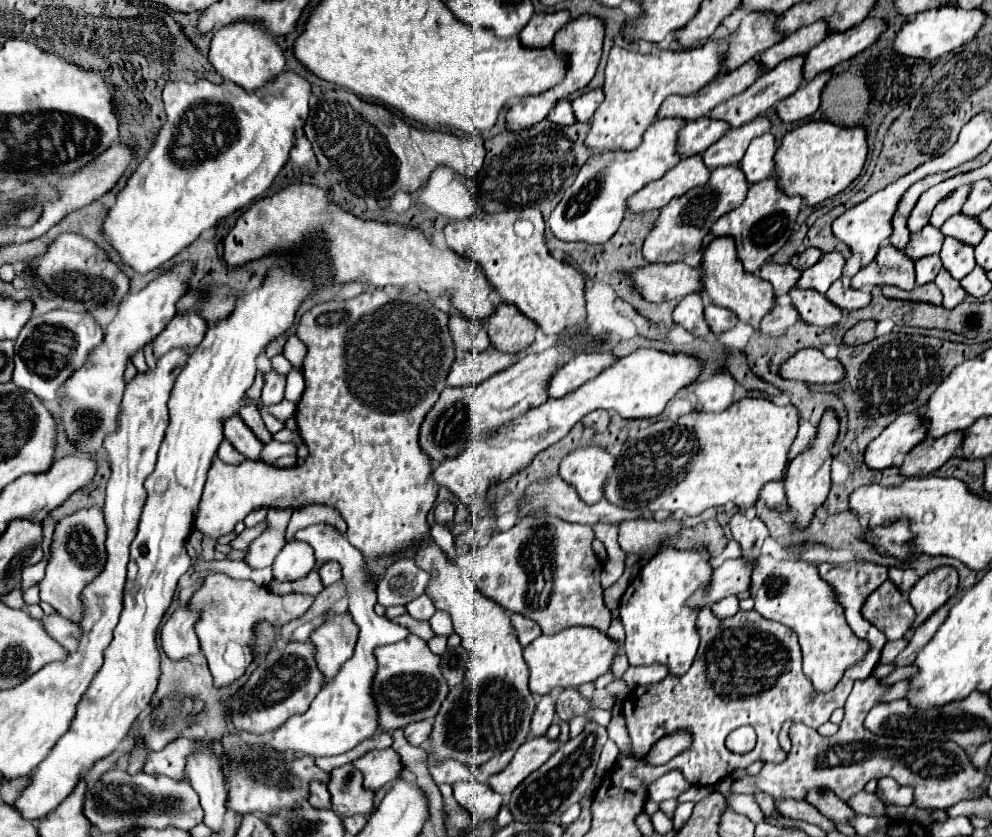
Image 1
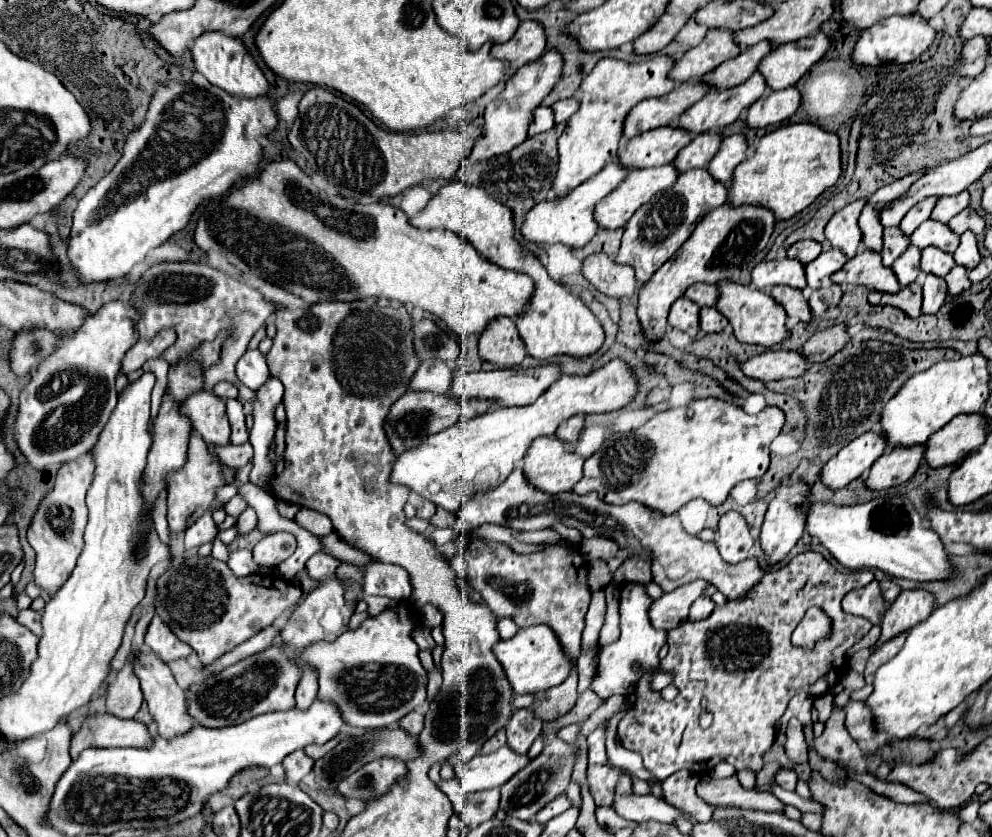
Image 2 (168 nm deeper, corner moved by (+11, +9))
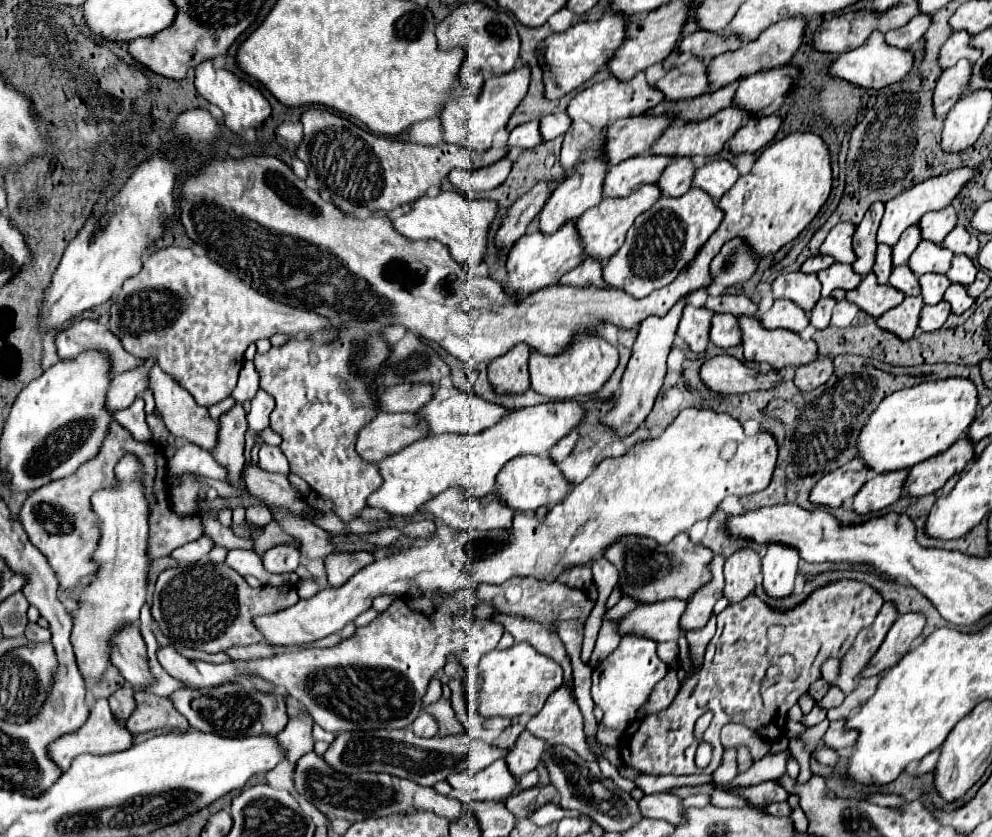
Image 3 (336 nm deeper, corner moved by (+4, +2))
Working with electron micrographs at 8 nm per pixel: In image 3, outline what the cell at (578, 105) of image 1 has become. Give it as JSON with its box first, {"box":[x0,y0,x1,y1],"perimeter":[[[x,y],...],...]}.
{"box":[539,113,571,141],"perimeter":[[[555,113],[555,115],[545,115],[543,119],[539,119],[539,125],[541,125],[539,131],[543,135],[543,141],[551,141],[569,129],[571,119],[565,113]]]}

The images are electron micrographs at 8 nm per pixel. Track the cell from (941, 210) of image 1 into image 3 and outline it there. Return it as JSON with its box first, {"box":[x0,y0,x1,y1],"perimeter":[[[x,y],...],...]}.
{"box":[891,225,921,267],"perimeter":[[[911,225],[903,235],[901,239],[893,245],[893,251],[891,251],[891,261],[893,261],[893,267],[899,267],[899,265],[905,265],[909,255],[915,251],[915,247],[921,243],[921,233],[919,233],[919,227],[917,225]]]}

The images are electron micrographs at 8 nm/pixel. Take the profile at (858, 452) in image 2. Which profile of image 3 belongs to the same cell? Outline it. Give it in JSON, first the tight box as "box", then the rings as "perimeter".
{"box":[809,459,871,507],"perimeter":[[[853,459],[819,479],[809,493],[809,501],[813,505],[841,507],[863,487],[869,475],[871,471],[863,463],[859,463],[859,459]]]}

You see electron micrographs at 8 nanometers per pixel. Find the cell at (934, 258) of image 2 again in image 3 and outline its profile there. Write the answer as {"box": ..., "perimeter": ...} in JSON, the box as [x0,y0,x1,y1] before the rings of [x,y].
{"box":[919,273,951,305],"perimeter":[[[927,273],[919,277],[919,283],[921,283],[921,297],[925,305],[939,303],[943,299],[945,289],[951,285],[951,281],[945,275],[937,275],[937,273]]]}

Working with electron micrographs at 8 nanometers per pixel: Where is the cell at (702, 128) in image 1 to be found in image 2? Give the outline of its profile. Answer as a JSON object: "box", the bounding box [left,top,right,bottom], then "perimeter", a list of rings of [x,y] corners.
{"box":[618,126,694,168],"perimeter":[[[676,126],[668,128],[654,128],[652,132],[644,132],[634,136],[626,150],[620,150],[618,156],[624,166],[628,168],[646,168],[646,166],[662,166],[670,164],[676,154],[692,142],[694,136],[688,132],[680,132]]]}

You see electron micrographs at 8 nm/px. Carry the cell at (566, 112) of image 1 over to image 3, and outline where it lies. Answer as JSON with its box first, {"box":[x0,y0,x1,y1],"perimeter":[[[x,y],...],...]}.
{"box":[507,121,541,149],"perimeter":[[[529,121],[529,123],[515,127],[507,139],[509,147],[519,147],[519,149],[533,149],[539,143],[541,143],[539,121]]]}

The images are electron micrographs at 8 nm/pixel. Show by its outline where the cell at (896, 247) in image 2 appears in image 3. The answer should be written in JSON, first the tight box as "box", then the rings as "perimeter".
{"box":[873,245,891,285],"perimeter":[[[879,245],[877,247],[877,255],[875,255],[875,263],[873,263],[873,273],[877,275],[877,283],[885,285],[889,275],[891,275],[891,247],[887,245]]]}

